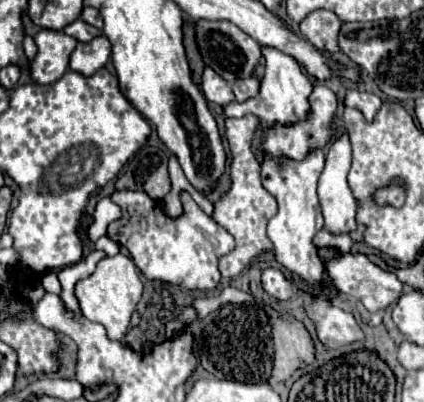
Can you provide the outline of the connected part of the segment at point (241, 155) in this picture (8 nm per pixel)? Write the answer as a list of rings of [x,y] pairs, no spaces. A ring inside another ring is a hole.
[[[245,115],[241,119],[227,119],[227,141],[233,153],[233,163],[231,163],[231,191],[219,199],[215,205],[215,215],[213,219],[225,227],[233,239],[235,239],[235,249],[221,257],[219,269],[221,275],[227,279],[237,277],[253,257],[257,257],[263,251],[271,249],[271,241],[267,237],[267,221],[277,213],[277,201],[275,197],[261,185],[261,165],[257,161],[257,155],[253,153],[253,133],[257,127],[257,117],[255,115]]]

